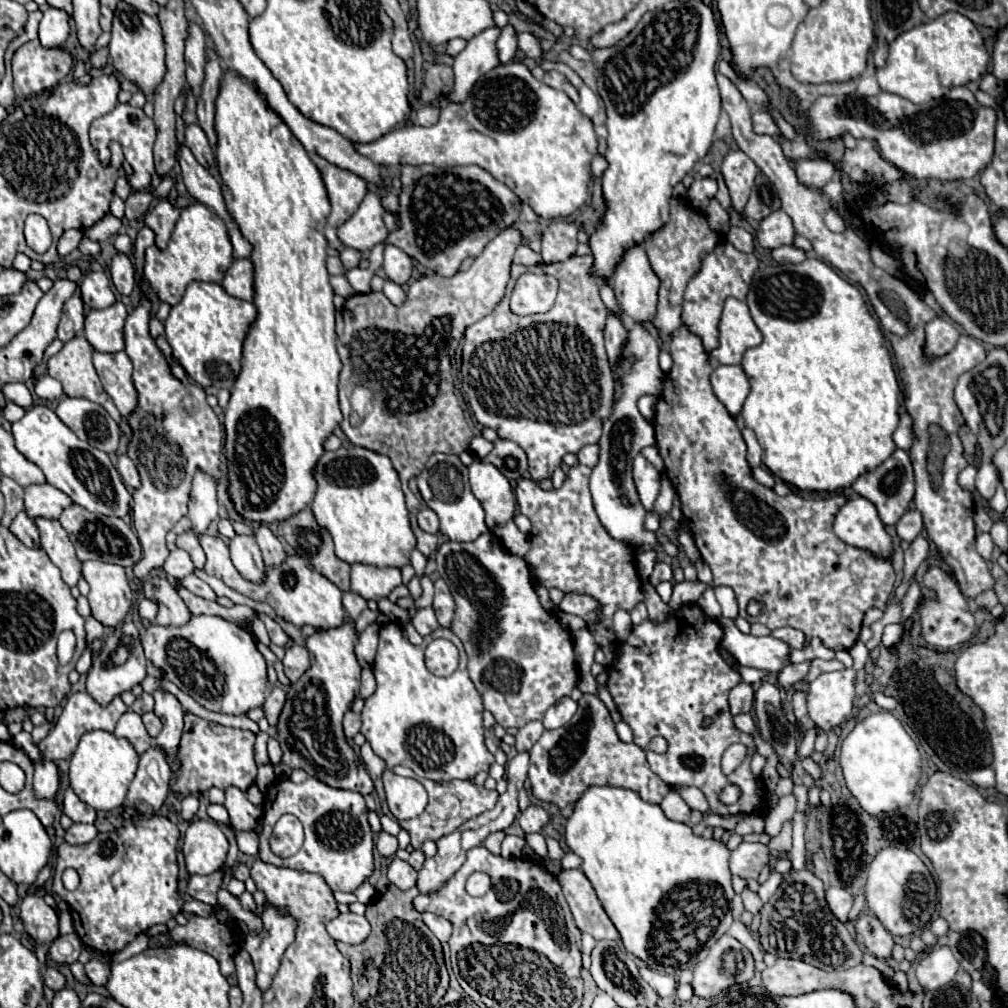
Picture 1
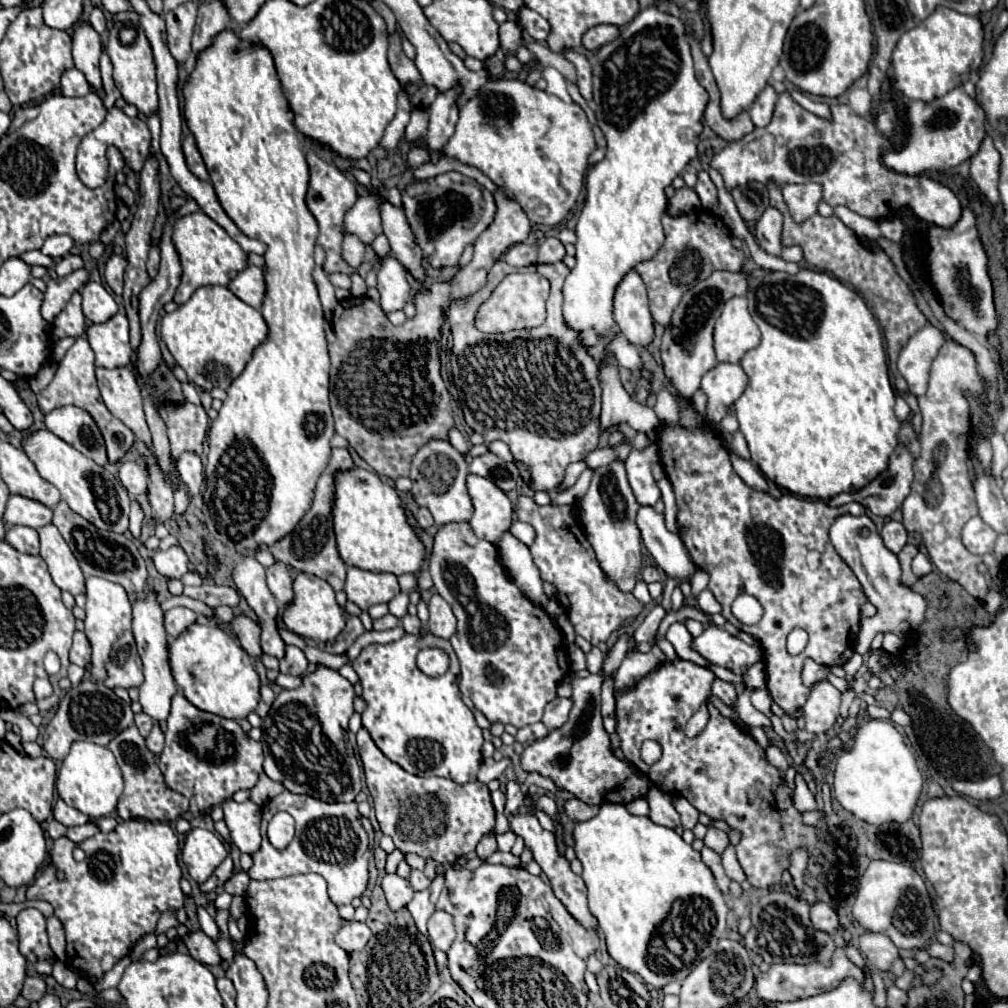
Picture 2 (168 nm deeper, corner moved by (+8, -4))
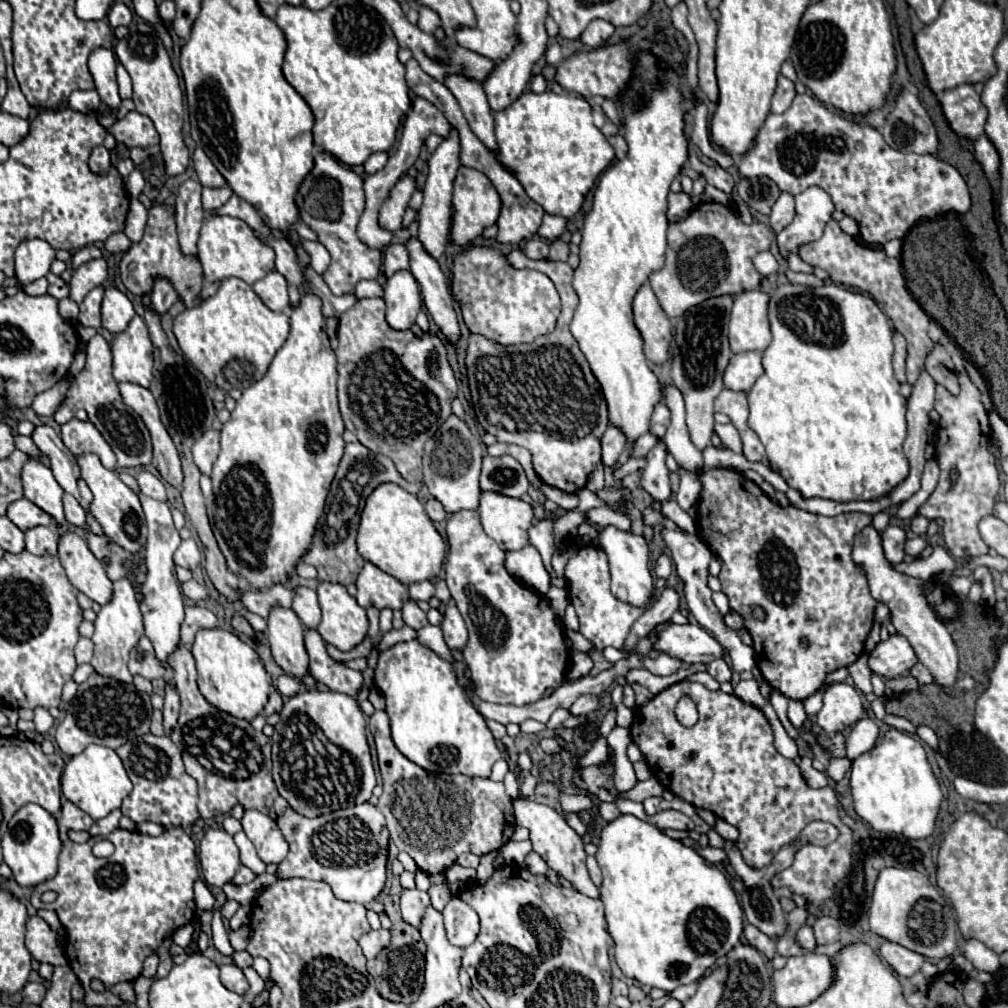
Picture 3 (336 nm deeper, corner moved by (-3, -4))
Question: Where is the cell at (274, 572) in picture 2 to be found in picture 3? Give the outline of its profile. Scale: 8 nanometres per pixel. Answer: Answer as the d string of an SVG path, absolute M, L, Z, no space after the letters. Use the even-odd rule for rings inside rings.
M296 588L296 598L292 604L292 610L298 614L298 618L304 622L306 628L316 628L320 622L320 606L318 596L310 588Z

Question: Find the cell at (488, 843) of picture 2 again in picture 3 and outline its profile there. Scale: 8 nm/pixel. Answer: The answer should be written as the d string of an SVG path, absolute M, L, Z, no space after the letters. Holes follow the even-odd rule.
M484 854L482 860L480 860L480 866L478 866L478 882L480 882L480 884L482 884L482 882L488 882L490 876L492 876L492 872L494 872L490 856L494 856L494 854L488 854L488 856Z

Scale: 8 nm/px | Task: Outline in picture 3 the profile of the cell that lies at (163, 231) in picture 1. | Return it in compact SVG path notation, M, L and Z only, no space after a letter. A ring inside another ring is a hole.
M156 280L152 294L150 294L150 308L162 316L170 310L174 302L176 302L174 286L168 280Z

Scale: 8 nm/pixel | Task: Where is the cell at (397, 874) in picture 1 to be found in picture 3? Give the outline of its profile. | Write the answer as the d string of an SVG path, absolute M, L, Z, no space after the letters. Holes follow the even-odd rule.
M404 890L400 896L400 908L402 908L402 918L418 928L422 922L422 914L426 912L426 906L430 906L430 896L428 892L420 892L420 890Z

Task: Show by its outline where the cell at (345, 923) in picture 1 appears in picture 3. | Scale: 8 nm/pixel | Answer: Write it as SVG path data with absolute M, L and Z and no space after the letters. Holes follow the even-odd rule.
M384 928L372 930L370 934L364 934L360 938L360 946L362 946L366 958L376 958L380 954L380 950L384 950L388 944L390 944L390 932Z

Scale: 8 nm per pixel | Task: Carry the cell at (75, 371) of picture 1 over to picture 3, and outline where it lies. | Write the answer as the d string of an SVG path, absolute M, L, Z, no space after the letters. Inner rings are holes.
M96 334L88 342L88 346L86 346L86 366L76 376L72 388L66 394L64 404L54 414L54 420L62 426L62 422L70 422L70 418L74 418L78 408L84 408L88 412L90 422L104 436L104 440L112 446L112 450L118 458L118 466L122 466L122 468L126 468L126 466L146 466L146 464L152 462L152 442L150 442L148 428L144 426L142 418L134 410L130 410L130 406L126 406L122 402L118 384L112 376L110 344L100 334Z

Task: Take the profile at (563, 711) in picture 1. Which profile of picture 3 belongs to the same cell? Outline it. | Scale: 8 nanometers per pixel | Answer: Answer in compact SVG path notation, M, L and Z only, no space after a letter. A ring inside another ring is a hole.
M584 694L584 696L580 696L574 704L572 704L572 708L570 708L570 712L572 714L590 714L590 712L596 712L596 710L600 710L600 698L598 696L594 696L594 694Z

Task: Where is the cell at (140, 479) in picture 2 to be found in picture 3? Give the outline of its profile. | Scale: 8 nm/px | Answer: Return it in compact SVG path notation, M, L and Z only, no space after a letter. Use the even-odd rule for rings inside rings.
M142 470L142 472L138 474L136 482L138 482L142 494L146 494L146 496L150 496L150 498L154 498L154 500L162 500L162 502L166 500L166 488L164 488L164 484L160 482L160 478L156 478L152 472Z

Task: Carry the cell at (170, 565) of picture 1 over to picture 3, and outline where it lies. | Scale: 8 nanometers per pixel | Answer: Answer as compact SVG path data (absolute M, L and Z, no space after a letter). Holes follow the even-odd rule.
M182 540L182 544L178 546L178 550L174 554L174 562L178 566L194 570L200 564L200 560L202 560L202 556L200 556L200 550L198 550L196 542L194 540Z

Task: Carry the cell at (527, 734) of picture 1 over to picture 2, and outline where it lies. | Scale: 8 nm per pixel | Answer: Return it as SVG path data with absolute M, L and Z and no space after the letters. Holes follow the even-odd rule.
M537 722L537 724L529 724L529 726L519 728L515 740L521 742L521 744L527 744L527 742L535 742L535 740L539 740L539 722Z

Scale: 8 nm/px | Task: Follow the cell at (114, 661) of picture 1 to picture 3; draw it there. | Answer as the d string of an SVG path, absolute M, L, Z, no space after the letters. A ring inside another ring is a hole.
M142 636L140 642L136 644L136 648L130 652L128 668L132 674L140 674L148 680L156 680L156 678L166 676L166 668L162 666L162 662L158 662L152 642L146 636Z

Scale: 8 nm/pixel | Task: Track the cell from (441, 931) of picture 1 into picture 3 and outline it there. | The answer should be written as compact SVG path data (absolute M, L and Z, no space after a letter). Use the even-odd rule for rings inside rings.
M458 896L446 904L442 914L444 914L446 934L448 934L450 944L458 948L470 946L480 930L478 914Z

